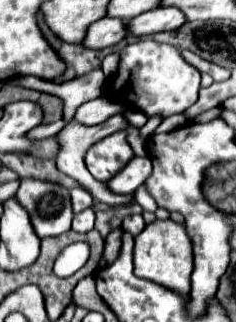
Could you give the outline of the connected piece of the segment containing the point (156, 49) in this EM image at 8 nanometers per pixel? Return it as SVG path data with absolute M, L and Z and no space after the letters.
M139 40L119 52L119 68L107 86L107 96L137 108L147 118L161 116L165 120L173 114L185 112L197 102L199 80L199 70L187 64L175 46L159 44L155 40Z

